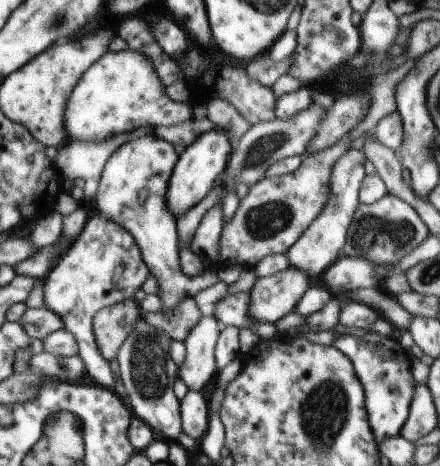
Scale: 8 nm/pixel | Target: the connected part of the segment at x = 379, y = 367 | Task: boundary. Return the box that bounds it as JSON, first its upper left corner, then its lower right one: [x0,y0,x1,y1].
[334,332,417,443]

